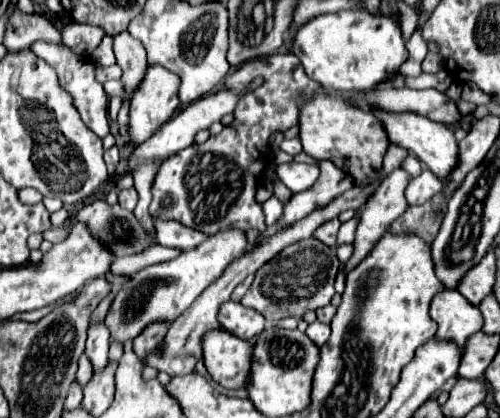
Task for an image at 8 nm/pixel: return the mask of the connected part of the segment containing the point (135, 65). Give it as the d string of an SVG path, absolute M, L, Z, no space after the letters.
M122 32L114 38L114 54L116 54L116 64L122 68L122 84L128 96L126 100L130 100L134 88L138 88L148 68L146 50L128 32Z

